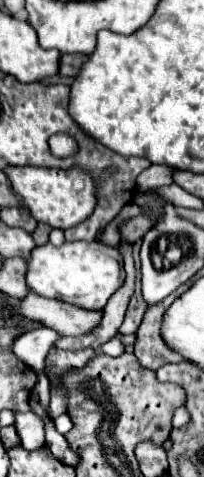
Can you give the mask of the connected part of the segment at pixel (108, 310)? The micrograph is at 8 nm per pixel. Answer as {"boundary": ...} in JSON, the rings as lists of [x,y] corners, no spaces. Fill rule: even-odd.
{"boundary":[[[124,240],[120,242],[120,252],[124,258],[124,270],[126,270],[126,282],[124,286],[112,294],[112,298],[108,300],[106,308],[104,308],[104,318],[102,324],[98,328],[94,328],[88,338],[72,338],[72,336],[64,336],[56,342],[56,346],[60,350],[78,350],[78,348],[94,348],[96,352],[100,352],[102,344],[108,342],[110,338],[114,338],[118,334],[118,328],[124,320],[124,312],[126,306],[130,302],[130,296],[134,294],[134,278],[136,278],[136,268],[134,268],[134,258],[132,258],[132,244],[126,244]]]}

